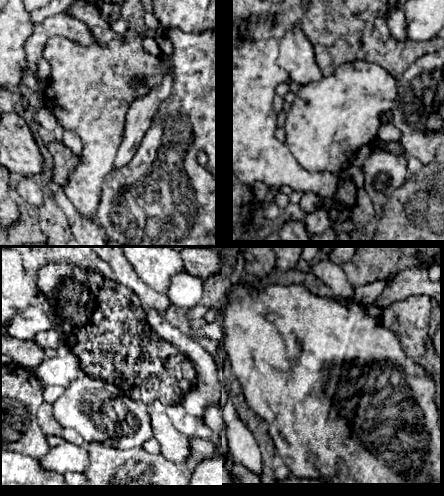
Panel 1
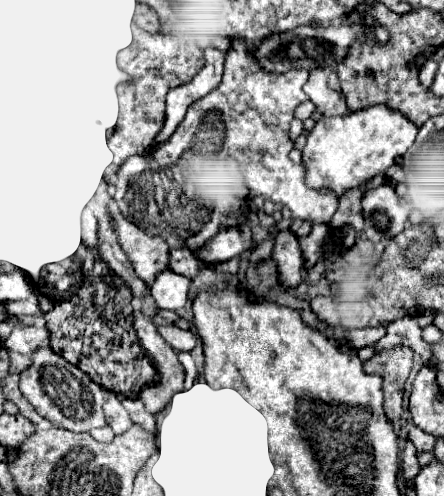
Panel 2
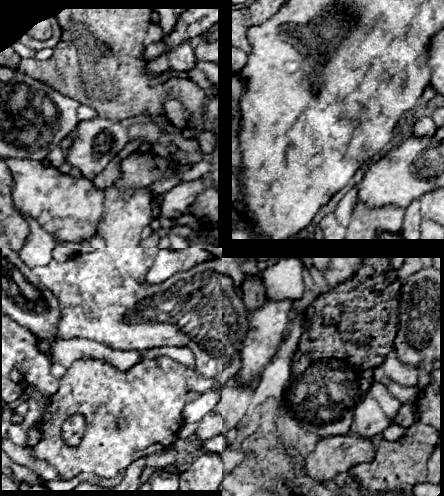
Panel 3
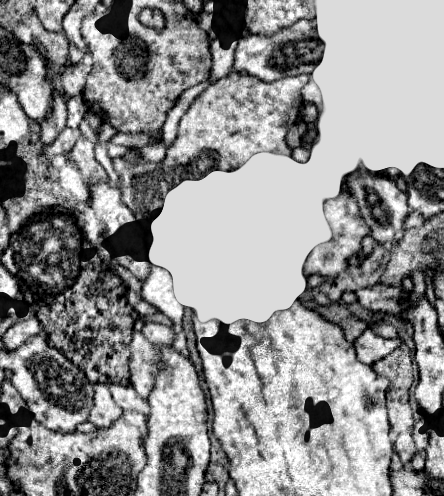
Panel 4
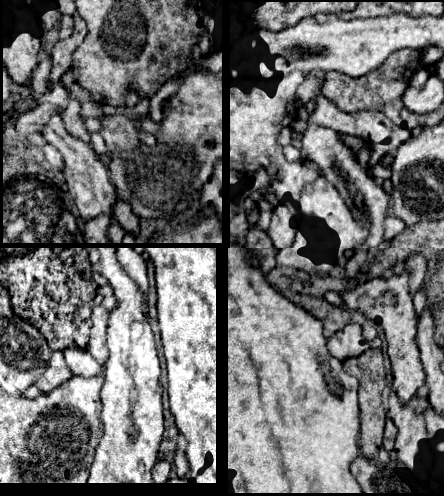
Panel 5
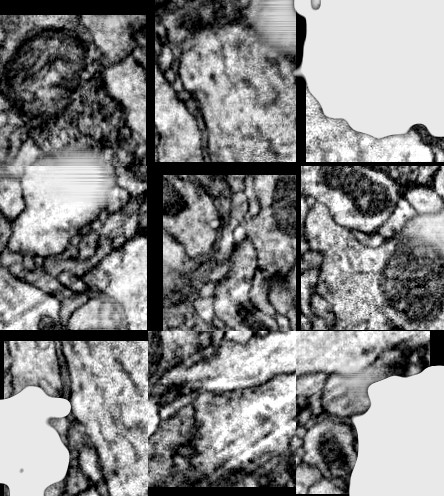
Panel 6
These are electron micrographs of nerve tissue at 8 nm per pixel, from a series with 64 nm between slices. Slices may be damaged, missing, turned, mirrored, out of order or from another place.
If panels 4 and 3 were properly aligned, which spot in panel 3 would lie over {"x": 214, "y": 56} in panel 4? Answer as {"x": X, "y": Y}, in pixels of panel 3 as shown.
{"x": 69, "y": 356}

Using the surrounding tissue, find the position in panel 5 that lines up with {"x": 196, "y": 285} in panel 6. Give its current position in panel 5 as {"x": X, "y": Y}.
{"x": 15, "y": 102}

